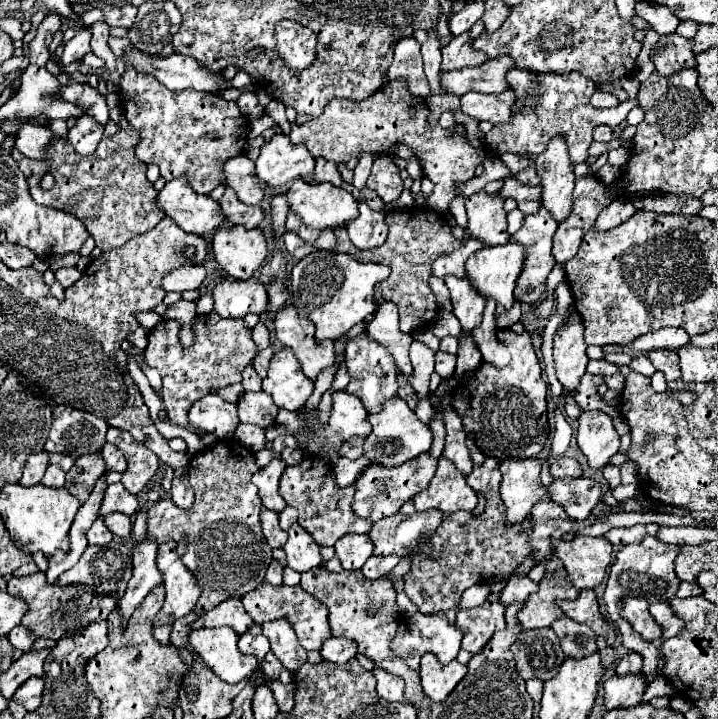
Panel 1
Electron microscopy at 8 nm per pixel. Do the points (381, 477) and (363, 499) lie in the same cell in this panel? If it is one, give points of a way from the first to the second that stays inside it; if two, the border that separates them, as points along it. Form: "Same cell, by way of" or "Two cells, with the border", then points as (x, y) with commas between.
Same cell, by way of (371, 474), (366, 485)

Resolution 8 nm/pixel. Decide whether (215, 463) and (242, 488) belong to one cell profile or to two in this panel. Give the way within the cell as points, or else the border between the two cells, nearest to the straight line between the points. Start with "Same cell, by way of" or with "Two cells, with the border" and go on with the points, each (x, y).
Same cell, by way of (232, 484)

